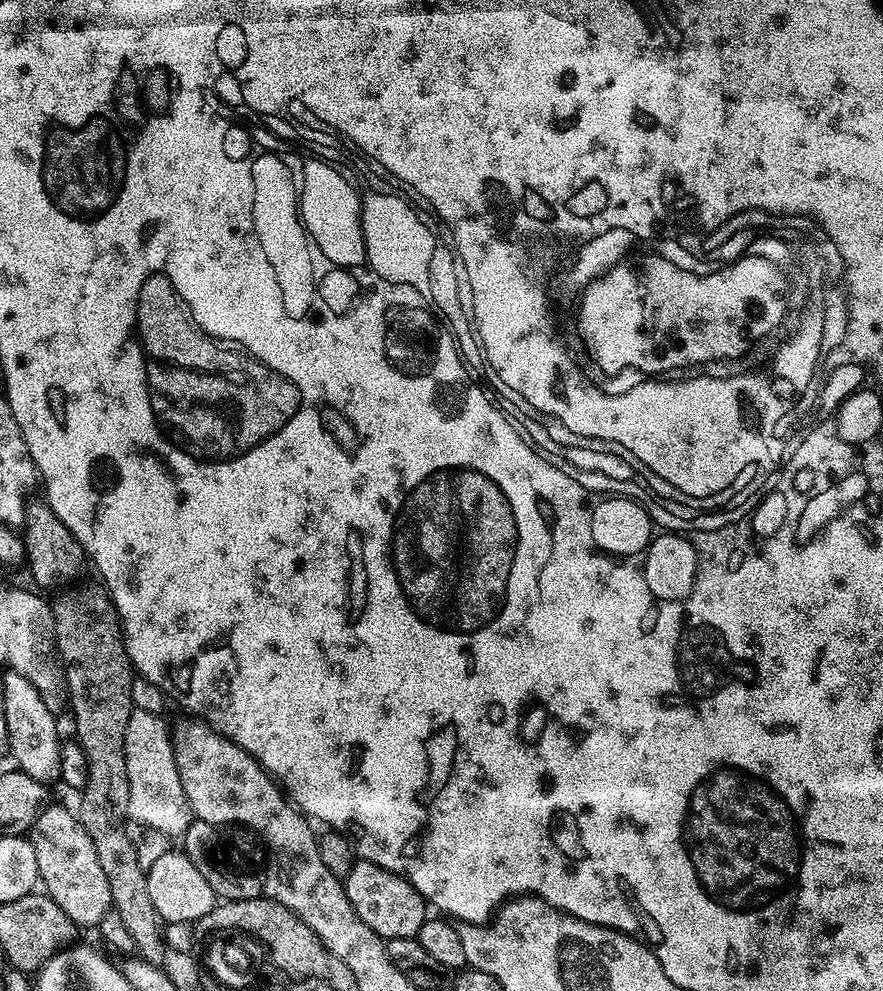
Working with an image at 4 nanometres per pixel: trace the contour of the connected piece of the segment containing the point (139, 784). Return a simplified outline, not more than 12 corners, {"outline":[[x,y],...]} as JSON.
{"outline":[[133,708],[127,819],[180,838],[194,817],[174,736]]}

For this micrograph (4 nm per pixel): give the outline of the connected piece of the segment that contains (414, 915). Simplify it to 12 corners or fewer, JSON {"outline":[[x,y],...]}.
{"outline":[[360,858],[343,877],[350,906],[385,941],[429,919],[404,876]]}

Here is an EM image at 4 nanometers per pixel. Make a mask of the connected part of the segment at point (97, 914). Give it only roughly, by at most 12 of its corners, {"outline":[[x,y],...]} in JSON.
{"outline":[[49,803],[30,839],[45,893],[99,927],[110,884],[77,813]]}

